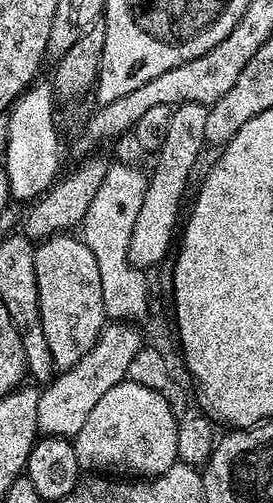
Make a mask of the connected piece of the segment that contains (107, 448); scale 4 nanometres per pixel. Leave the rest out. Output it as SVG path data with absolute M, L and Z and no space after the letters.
M122 381L110 388L90 411L87 421L73 437L79 469L94 474L117 474L153 478L178 462L178 420L165 393Z

